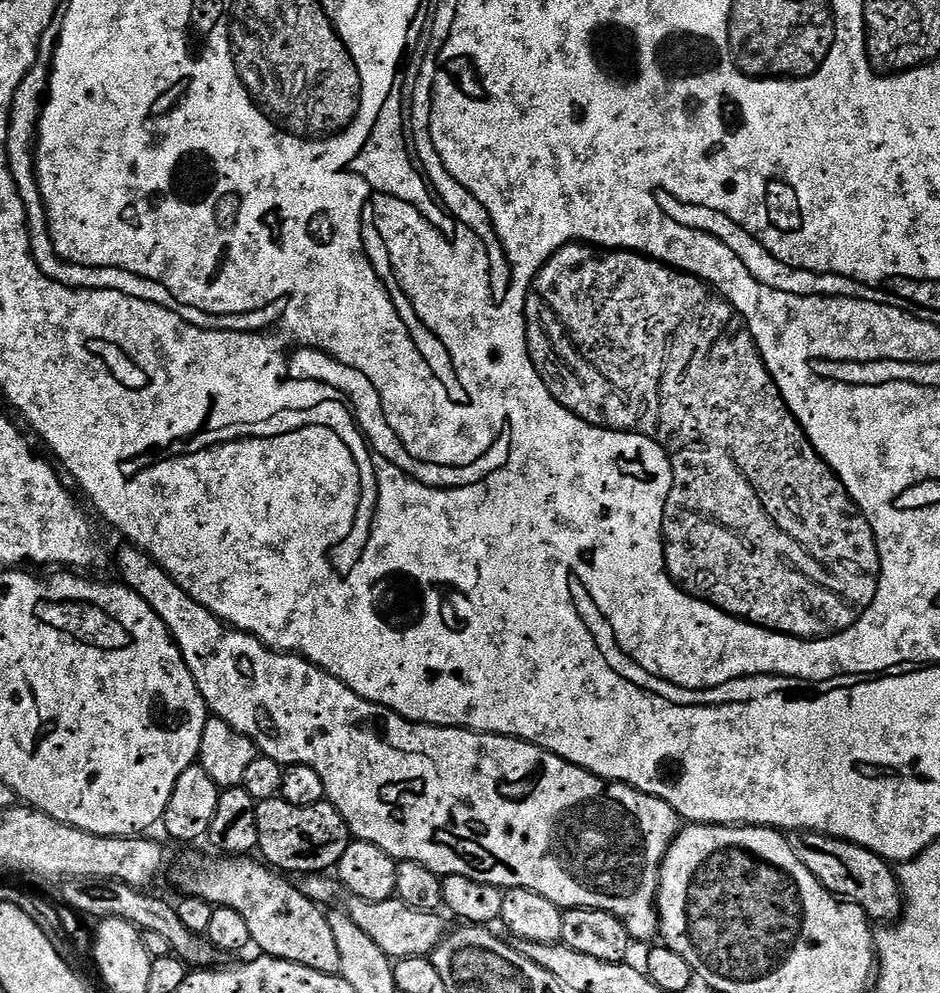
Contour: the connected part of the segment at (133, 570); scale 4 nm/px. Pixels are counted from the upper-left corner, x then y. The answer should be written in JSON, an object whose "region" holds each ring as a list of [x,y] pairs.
{"region":[[[124,546],[120,552],[119,579],[133,588],[152,607],[154,614],[162,618],[162,622],[176,640],[190,674],[194,674],[194,682],[208,704],[209,713],[222,718],[222,722],[234,726],[234,730],[249,736],[263,755],[274,758],[279,764],[285,766],[305,764],[318,770],[324,783],[327,803],[334,805],[338,814],[346,818],[346,826],[352,831],[355,839],[365,840],[386,850],[386,854],[390,854],[397,862],[401,860],[418,862],[441,878],[462,874],[462,878],[474,878],[474,882],[486,882],[505,890],[509,888],[530,890],[534,894],[542,894],[542,898],[550,898],[550,902],[557,904],[561,910],[597,908],[618,917],[626,926],[633,941],[657,939],[660,913],[656,911],[656,897],[660,895],[660,868],[682,827],[680,817],[665,800],[645,792],[637,792],[628,784],[603,780],[601,776],[595,776],[585,768],[566,762],[566,758],[558,758],[558,754],[547,752],[545,748],[513,736],[472,732],[469,728],[440,728],[436,724],[415,724],[412,720],[399,716],[394,710],[382,707],[381,704],[371,704],[366,698],[354,694],[354,690],[347,688],[338,678],[334,678],[329,672],[323,672],[303,656],[275,651],[263,644],[258,637],[228,627],[210,610],[194,602],[194,598],[190,598],[186,590],[182,590],[182,586],[174,583],[165,568],[159,568],[145,552],[135,546]]]}

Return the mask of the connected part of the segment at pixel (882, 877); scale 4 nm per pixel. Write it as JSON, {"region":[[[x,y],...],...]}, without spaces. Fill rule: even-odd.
{"region":[[[789,831],[787,837],[802,866],[806,866],[806,870],[810,870],[810,874],[814,874],[814,878],[818,878],[818,882],[822,882],[833,896],[857,904],[868,915],[869,921],[899,921],[905,903],[897,873],[889,861],[848,840],[839,840],[821,832]]]}

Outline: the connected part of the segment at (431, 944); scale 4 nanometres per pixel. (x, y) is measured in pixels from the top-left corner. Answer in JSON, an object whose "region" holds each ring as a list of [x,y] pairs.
{"region":[[[357,896],[347,897],[346,911],[354,922],[358,922],[363,932],[374,941],[377,946],[393,961],[405,960],[411,956],[428,956],[440,945],[446,935],[443,915],[435,912],[423,912],[422,910],[410,910],[402,901],[395,898],[382,902],[370,902]]]}

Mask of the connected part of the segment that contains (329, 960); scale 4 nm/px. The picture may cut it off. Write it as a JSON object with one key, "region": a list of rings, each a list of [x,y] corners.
{"region":[[[226,855],[216,859],[220,860],[190,857],[188,865],[176,876],[181,893],[202,898],[218,908],[238,910],[250,929],[252,944],[260,947],[263,955],[301,964],[331,976],[339,973],[338,942],[334,942],[334,930],[330,930],[330,922],[321,905],[306,898],[295,883],[288,881],[291,879],[287,875],[273,870],[259,859]]]}

